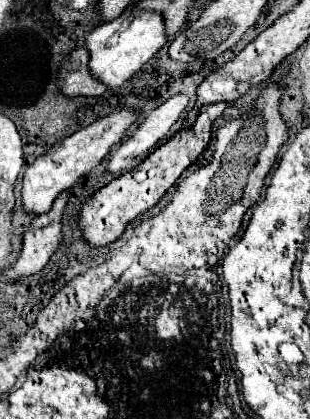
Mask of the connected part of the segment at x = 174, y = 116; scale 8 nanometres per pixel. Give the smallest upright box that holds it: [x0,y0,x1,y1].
[103,95,187,173]

